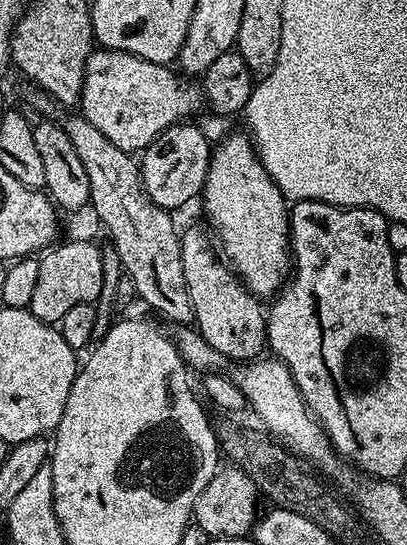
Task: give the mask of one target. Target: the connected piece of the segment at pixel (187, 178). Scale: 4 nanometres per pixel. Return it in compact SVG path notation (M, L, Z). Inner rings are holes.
M195 123L171 125L161 131L161 135L157 135L157 139L153 139L153 143L142 150L141 160L138 162L144 191L154 205L168 211L176 211L182 205L189 204L194 197L196 200L203 192L203 184L209 171L212 142L207 142L206 135L191 124Z

